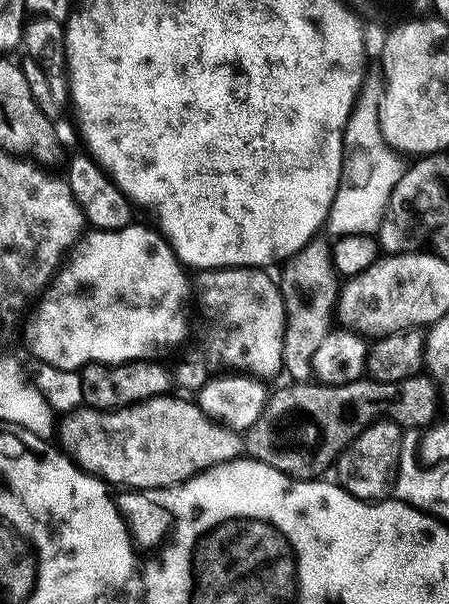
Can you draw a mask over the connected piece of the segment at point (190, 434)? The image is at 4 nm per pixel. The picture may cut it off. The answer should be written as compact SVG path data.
M164 396L161 398L150 398L144 402L138 402L132 406L123 406L120 410L93 410L90 408L80 408L73 413L66 415L59 426L59 438L62 449L70 458L75 461L76 466L86 474L92 474L94 478L102 478L104 482L115 488L126 488L128 490L163 490L166 486L178 486L180 482L188 482L190 478L200 474L203 470L208 470L211 466L216 466L222 462L231 462L240 457L245 450L245 438L240 431L231 430L219 422L214 422L205 411L194 401L186 402L183 398L176 396Z

